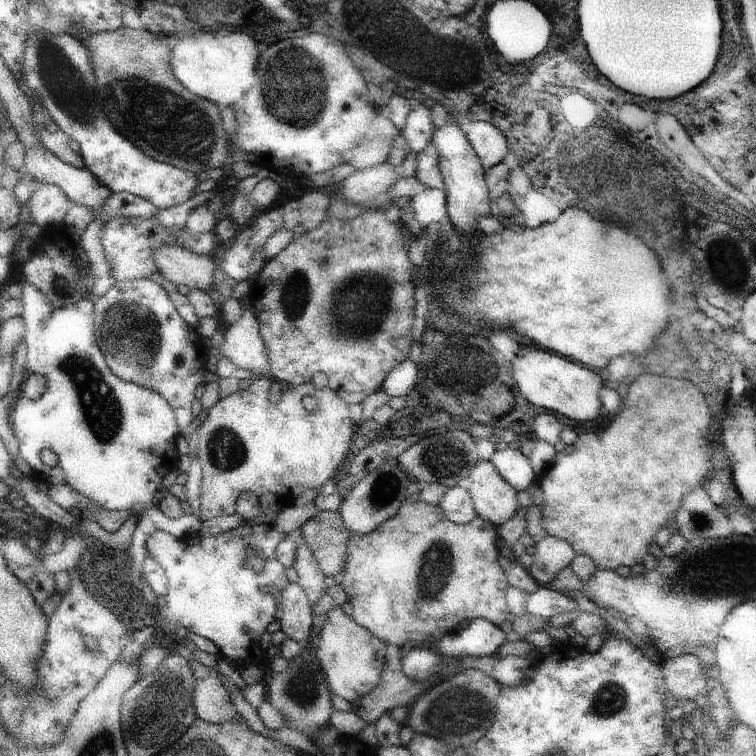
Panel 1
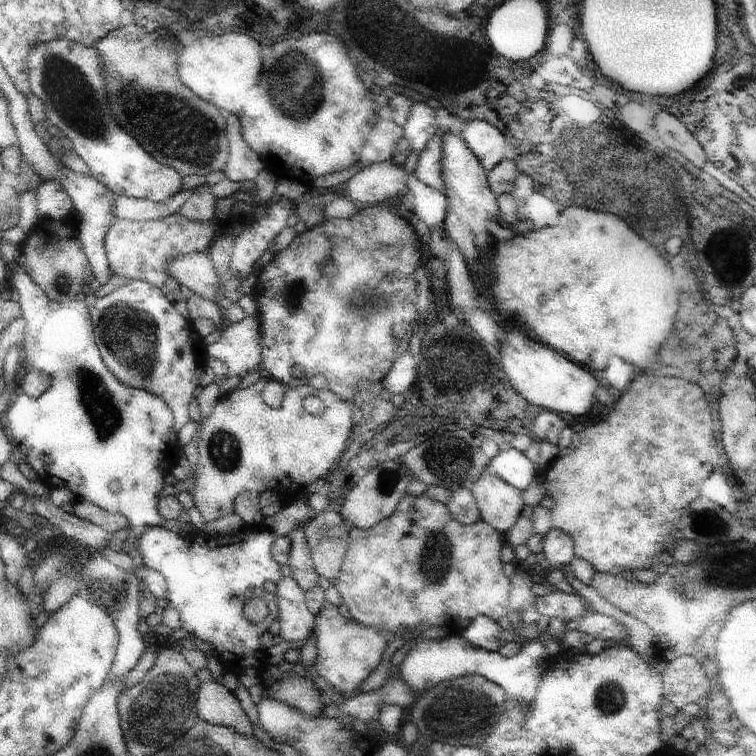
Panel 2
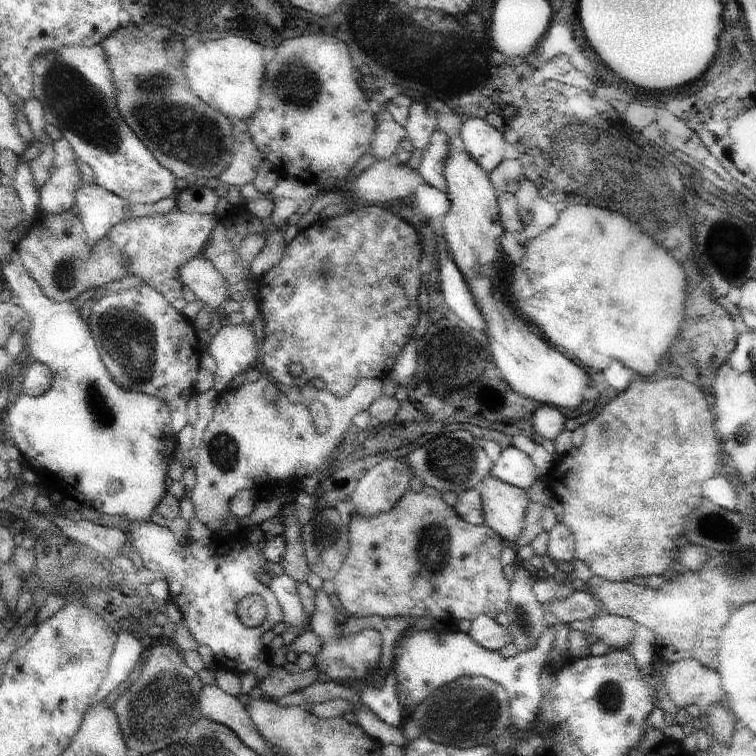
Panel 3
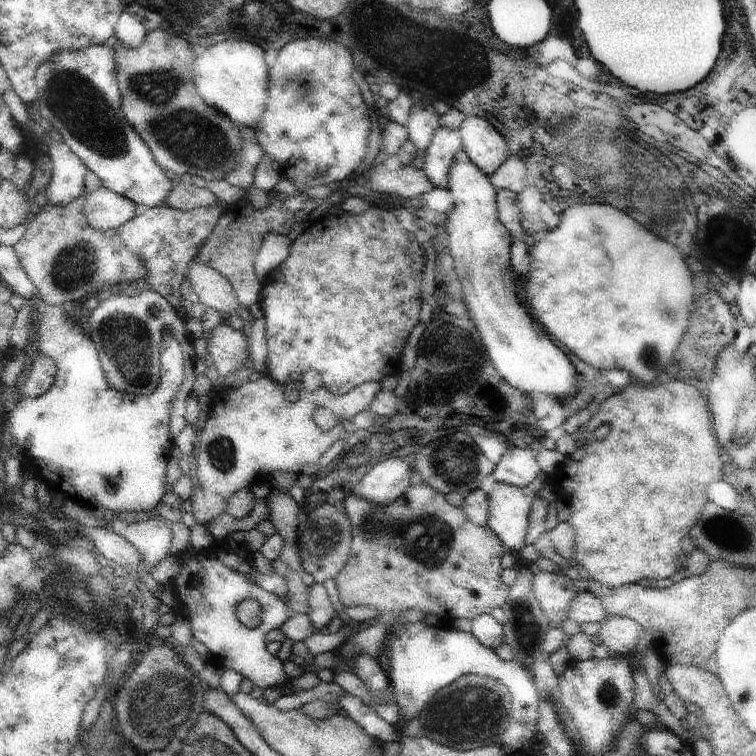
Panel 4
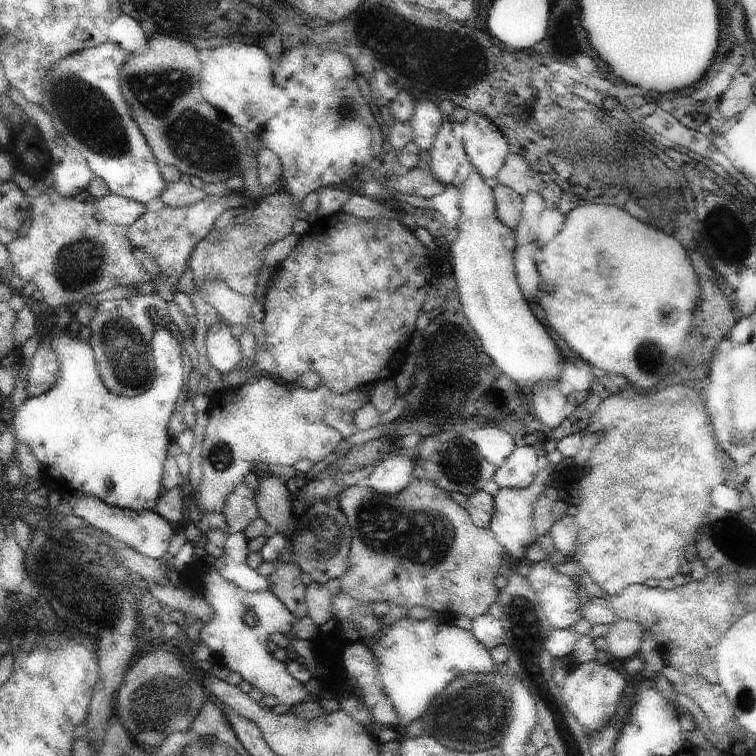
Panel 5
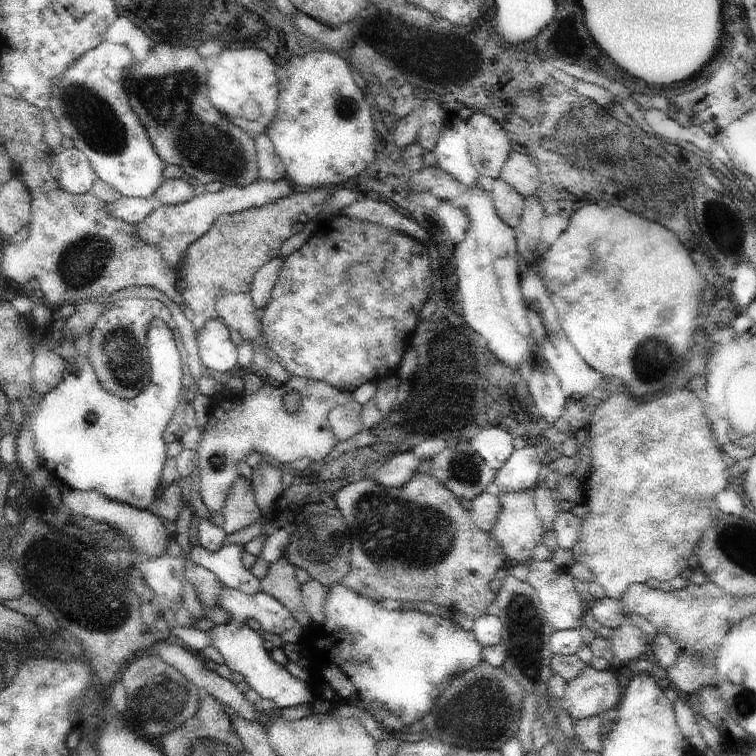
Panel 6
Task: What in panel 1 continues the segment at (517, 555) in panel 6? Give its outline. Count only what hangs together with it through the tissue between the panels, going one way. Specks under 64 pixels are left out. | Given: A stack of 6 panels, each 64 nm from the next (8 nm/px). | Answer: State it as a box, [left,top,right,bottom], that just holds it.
[465,459,521,528]

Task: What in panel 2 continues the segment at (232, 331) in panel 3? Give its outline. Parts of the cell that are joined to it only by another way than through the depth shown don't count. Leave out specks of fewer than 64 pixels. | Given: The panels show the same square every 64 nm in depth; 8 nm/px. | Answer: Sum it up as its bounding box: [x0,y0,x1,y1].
[206,315,264,384]

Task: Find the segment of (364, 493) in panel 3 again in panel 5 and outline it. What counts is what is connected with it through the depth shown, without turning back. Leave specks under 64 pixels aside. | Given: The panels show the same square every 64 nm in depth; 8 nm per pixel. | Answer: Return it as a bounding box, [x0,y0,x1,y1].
[365,456,420,495]

